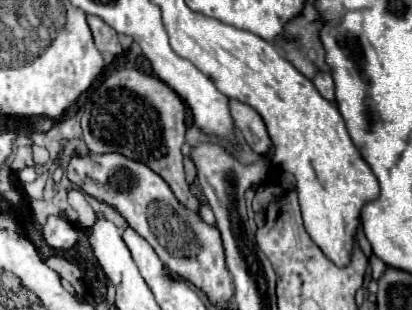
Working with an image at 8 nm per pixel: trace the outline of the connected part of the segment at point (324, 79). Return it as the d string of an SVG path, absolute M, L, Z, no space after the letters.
M318 72L316 78L314 78L314 86L318 88L318 92L320 92L326 100L334 102L334 80L332 80L330 74L326 74L326 72Z

